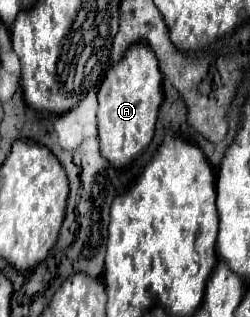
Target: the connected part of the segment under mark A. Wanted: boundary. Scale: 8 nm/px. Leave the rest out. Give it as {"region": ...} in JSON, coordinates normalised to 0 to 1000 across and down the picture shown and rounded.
{"region":[[[580,136],[516,148],[516,161],[500,161],[500,174],[420,230],[388,293],[396,445],[404,489],[420,489],[420,502],[436,502],[436,514],[452,514],[460,527],[492,527],[532,508],[604,451],[628,350],[652,319],[644,256],[652,237],[636,224],[628,180]]]}

